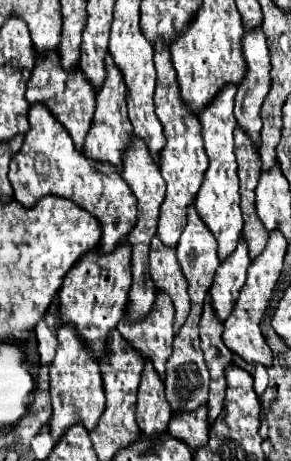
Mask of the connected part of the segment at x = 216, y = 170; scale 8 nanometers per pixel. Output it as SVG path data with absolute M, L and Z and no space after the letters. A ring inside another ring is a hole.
M224 87L214 101L200 113L202 123L202 137L204 137L204 151L210 159L210 167L204 175L204 183L196 197L196 213L210 229L210 233L218 241L218 259L226 261L226 257L234 251L242 231L242 215L240 215L240 195L238 195L238 175L236 175L236 159L234 159L234 95L236 87Z

